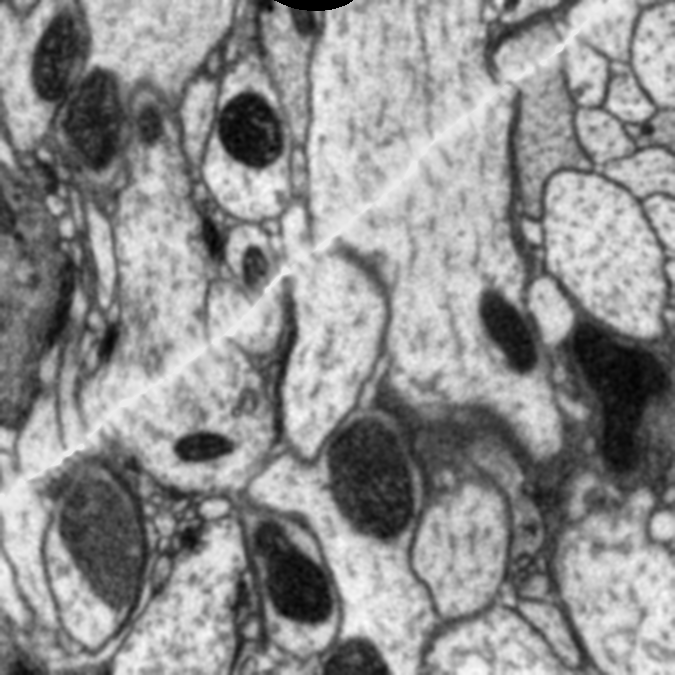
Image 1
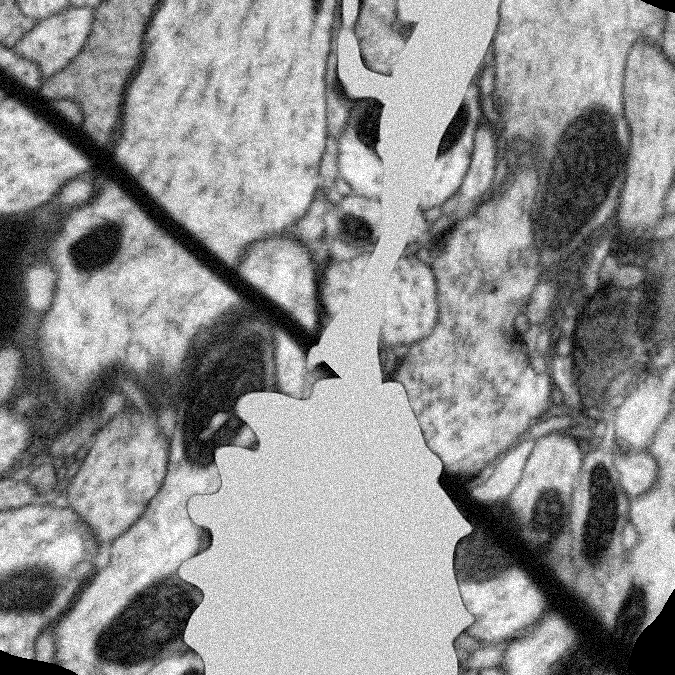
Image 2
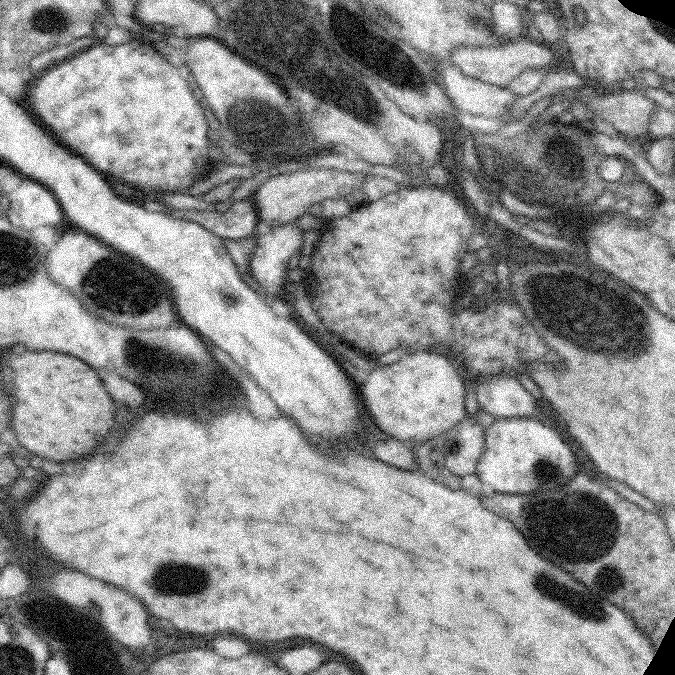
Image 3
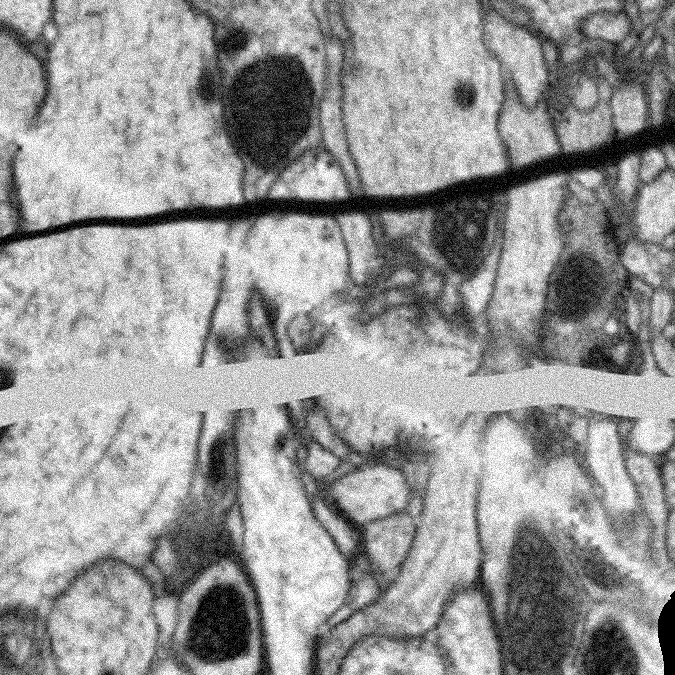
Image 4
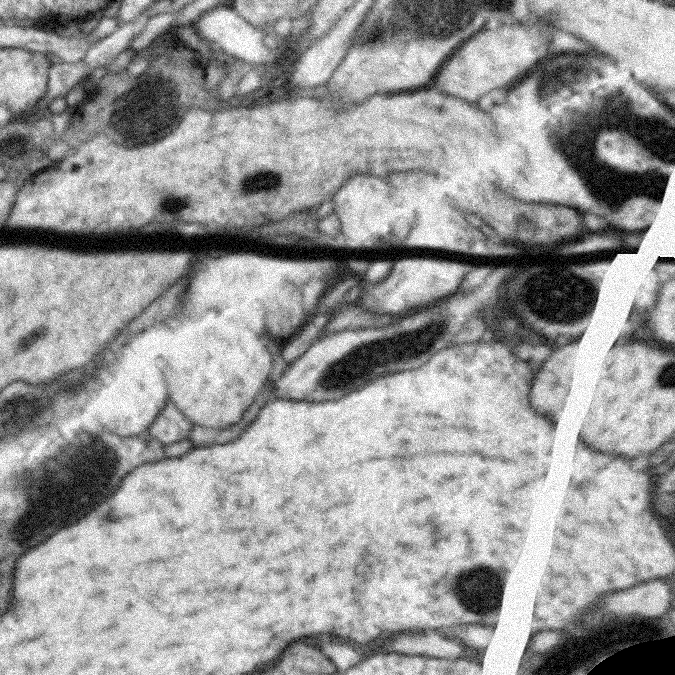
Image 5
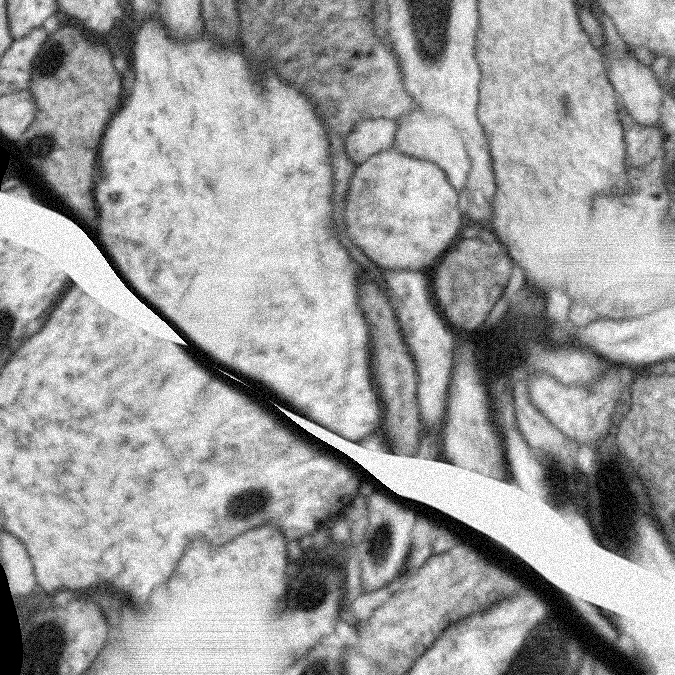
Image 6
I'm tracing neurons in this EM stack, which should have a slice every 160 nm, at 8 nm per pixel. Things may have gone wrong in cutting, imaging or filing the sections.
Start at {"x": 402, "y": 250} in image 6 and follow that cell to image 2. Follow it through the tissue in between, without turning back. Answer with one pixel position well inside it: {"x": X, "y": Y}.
{"x": 400, "y": 301}

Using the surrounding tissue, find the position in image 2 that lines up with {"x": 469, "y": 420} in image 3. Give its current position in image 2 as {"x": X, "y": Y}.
{"x": 416, "y": 239}

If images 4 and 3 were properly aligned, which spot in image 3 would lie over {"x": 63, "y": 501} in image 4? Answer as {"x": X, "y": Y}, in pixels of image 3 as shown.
{"x": 122, "y": 494}

